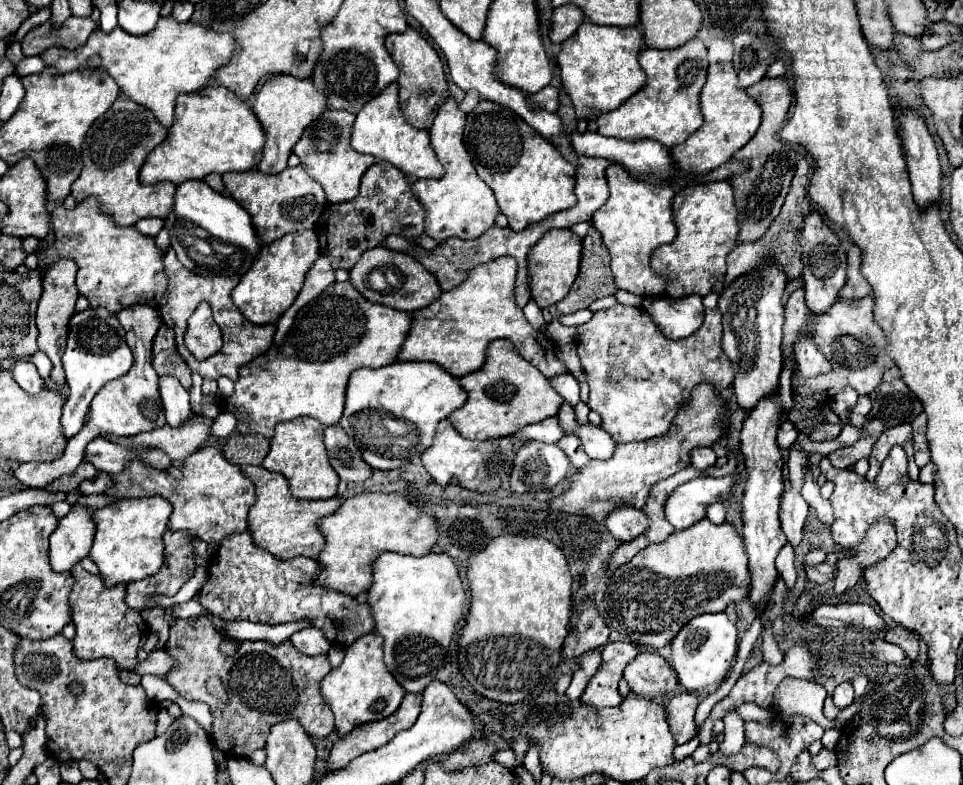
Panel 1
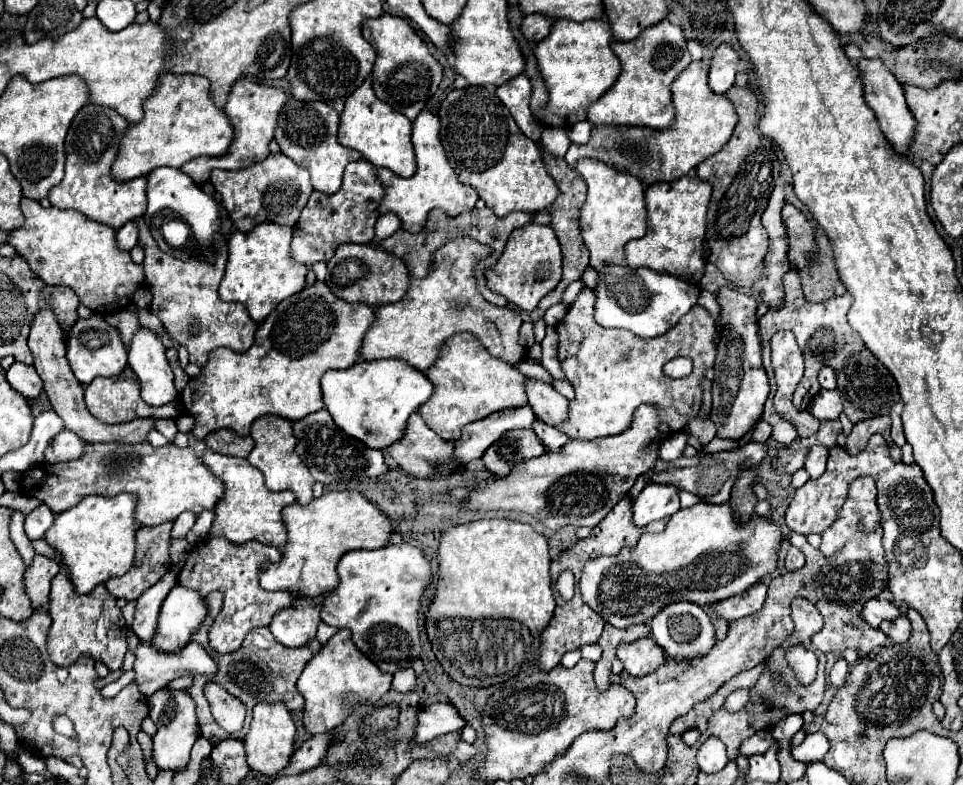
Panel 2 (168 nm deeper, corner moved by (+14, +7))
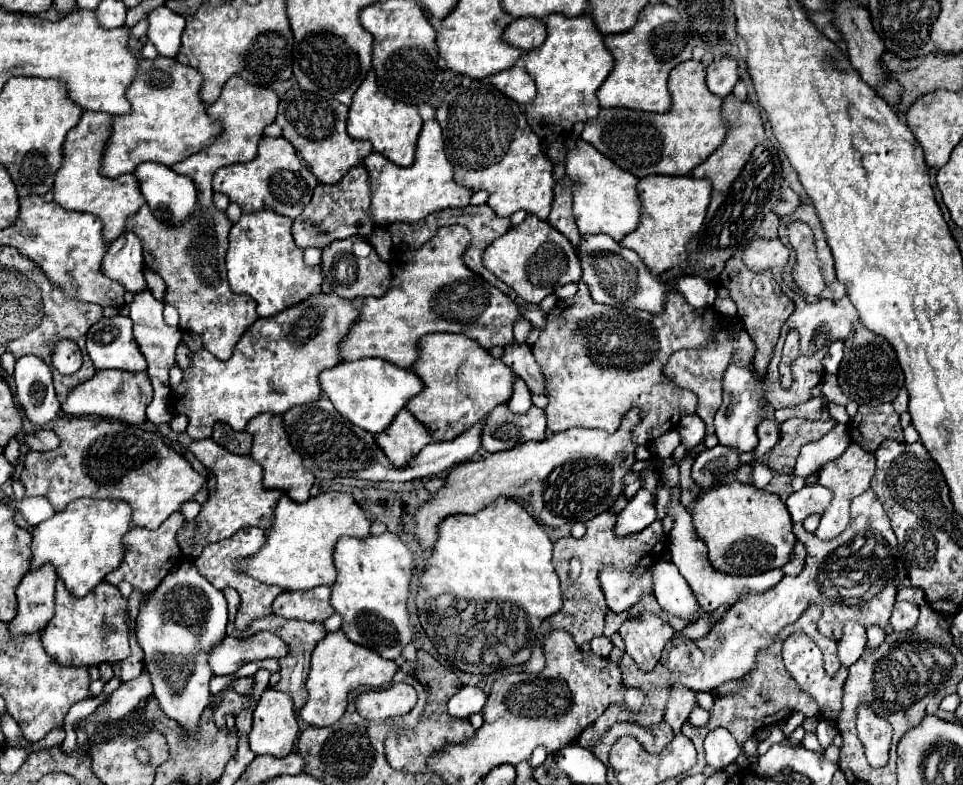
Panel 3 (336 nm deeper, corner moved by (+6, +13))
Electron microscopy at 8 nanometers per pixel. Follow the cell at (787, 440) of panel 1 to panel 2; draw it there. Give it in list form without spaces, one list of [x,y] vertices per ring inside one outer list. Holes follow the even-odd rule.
[[[760,419],[756,425],[754,425],[754,431],[752,431],[752,441],[768,441],[772,435],[772,425],[764,419]]]

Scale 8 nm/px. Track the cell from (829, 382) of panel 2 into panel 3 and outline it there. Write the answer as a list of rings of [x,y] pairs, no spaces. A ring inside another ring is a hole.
[[[834,341],[834,343],[830,345],[826,357],[824,357],[824,369],[826,369],[826,373],[830,373],[830,375],[836,375],[836,373],[838,373],[838,365],[840,365],[840,361],[842,361],[842,343],[844,343],[844,341]]]

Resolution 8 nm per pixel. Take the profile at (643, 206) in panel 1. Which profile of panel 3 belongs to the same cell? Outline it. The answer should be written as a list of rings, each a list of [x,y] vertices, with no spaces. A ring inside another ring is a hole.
[[[576,133],[564,139],[566,147],[566,175],[572,181],[572,213],[582,235],[606,233],[614,241],[620,241],[626,233],[634,231],[640,221],[640,197],[636,195],[638,177],[618,169],[610,159],[602,157],[590,143],[576,137]]]

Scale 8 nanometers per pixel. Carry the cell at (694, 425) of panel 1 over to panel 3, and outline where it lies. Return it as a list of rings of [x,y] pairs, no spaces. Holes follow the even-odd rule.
[[[638,411],[624,415],[622,425],[614,433],[602,429],[566,429],[546,437],[544,441],[526,441],[508,451],[492,453],[480,459],[456,465],[442,489],[438,489],[414,515],[416,539],[424,551],[436,543],[436,529],[440,521],[454,513],[476,513],[492,503],[498,495],[524,499],[532,505],[536,517],[548,527],[564,523],[590,521],[610,505],[622,491],[622,477],[628,473],[634,459],[634,445],[630,441],[632,425],[638,423]]]

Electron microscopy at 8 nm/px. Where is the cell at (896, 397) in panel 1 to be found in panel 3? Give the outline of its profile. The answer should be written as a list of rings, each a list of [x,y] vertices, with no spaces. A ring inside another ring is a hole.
[[[858,319],[854,321],[854,329],[850,337],[844,341],[844,359],[838,369],[838,385],[842,393],[848,399],[856,401],[858,405],[862,403],[876,405],[876,403],[894,401],[894,397],[898,395],[898,389],[904,387],[904,373],[898,365],[892,345],[882,335],[868,331]]]

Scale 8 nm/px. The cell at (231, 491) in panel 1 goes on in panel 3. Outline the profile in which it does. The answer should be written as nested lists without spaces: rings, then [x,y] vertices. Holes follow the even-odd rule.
[[[56,419],[50,429],[58,435],[60,445],[52,451],[30,451],[24,459],[24,469],[20,481],[26,487],[28,497],[44,495],[54,511],[66,509],[66,505],[80,497],[92,499],[120,499],[132,507],[132,523],[144,529],[158,529],[166,517],[186,501],[192,501],[194,495],[204,485],[204,477],[198,475],[190,463],[164,445],[152,431],[144,431],[136,425],[126,425],[120,421],[92,421],[92,419]]]

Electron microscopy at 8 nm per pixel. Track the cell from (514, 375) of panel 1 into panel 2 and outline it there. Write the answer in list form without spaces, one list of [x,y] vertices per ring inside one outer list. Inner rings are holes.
[[[472,333],[454,335],[454,339],[442,347],[442,359],[426,371],[426,377],[434,383],[434,395],[418,409],[418,413],[426,425],[446,441],[456,441],[462,435],[462,429],[472,421],[528,403],[526,375],[514,365],[492,357]]]

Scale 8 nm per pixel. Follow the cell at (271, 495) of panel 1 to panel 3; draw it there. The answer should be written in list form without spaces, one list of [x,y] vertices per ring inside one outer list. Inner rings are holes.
[[[198,439],[188,445],[188,451],[204,463],[204,467],[216,477],[216,489],[210,491],[206,503],[202,505],[200,513],[196,515],[194,523],[184,521],[184,525],[178,529],[176,541],[182,549],[182,555],[188,559],[196,559],[198,553],[208,543],[222,541],[232,537],[242,527],[260,527],[268,529],[270,521],[274,517],[274,505],[278,503],[278,497],[282,497],[282,491],[264,489],[262,487],[262,467],[252,457],[232,455],[224,447],[220,447],[212,439]]]

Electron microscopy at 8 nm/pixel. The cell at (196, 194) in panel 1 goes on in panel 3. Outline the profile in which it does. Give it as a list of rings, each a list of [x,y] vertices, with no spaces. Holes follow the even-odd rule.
[[[142,163],[134,169],[134,177],[138,180],[140,191],[146,199],[146,203],[150,205],[152,213],[162,219],[162,221],[182,221],[186,219],[186,215],[190,215],[194,211],[196,205],[196,187],[190,181],[190,177],[186,175],[178,175],[174,173],[170,167],[166,165],[158,165],[158,163]]]

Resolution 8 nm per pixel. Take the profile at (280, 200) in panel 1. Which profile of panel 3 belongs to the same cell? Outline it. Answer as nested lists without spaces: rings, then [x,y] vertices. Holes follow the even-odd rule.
[[[262,137],[258,145],[258,155],[248,163],[226,165],[214,173],[212,189],[216,193],[226,193],[232,203],[240,205],[244,213],[272,209],[278,215],[296,219],[312,199],[312,191],[318,185],[316,177],[298,157],[296,149],[284,137]]]

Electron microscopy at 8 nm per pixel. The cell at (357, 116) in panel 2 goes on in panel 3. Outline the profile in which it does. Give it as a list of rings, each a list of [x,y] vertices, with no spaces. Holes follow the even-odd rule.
[[[370,71],[352,97],[352,105],[348,113],[348,135],[352,139],[370,141],[374,151],[382,153],[384,157],[388,157],[392,163],[400,167],[408,167],[414,161],[416,139],[420,129],[422,129],[422,119],[416,111],[416,105],[408,105],[386,97],[386,93],[382,93],[376,85],[374,71]]]

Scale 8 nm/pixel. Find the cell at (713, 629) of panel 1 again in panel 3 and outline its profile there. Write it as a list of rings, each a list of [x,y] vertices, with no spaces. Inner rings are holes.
[[[658,561],[654,565],[654,597],[664,611],[678,617],[690,617],[694,611],[700,611],[686,579],[672,561]]]

